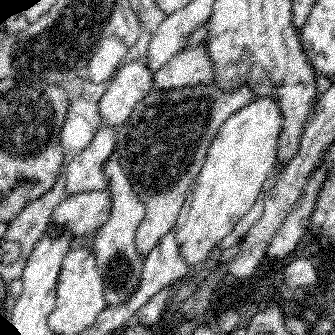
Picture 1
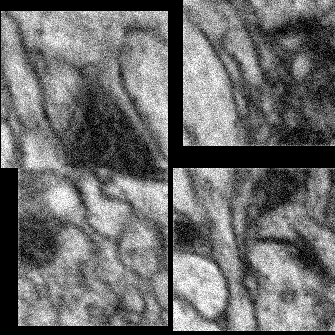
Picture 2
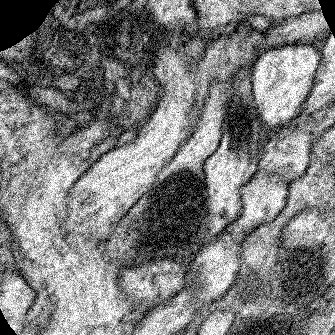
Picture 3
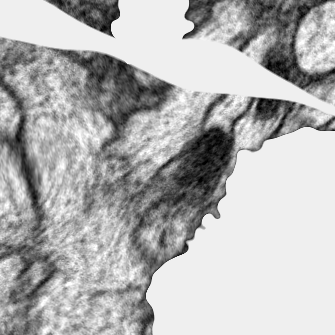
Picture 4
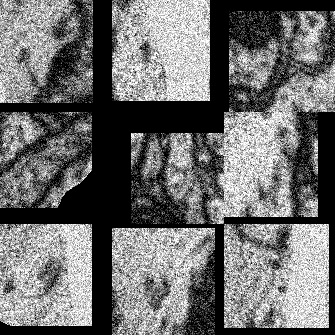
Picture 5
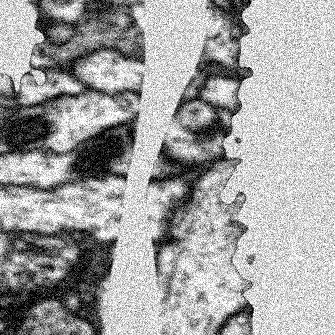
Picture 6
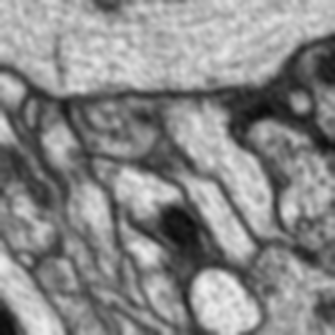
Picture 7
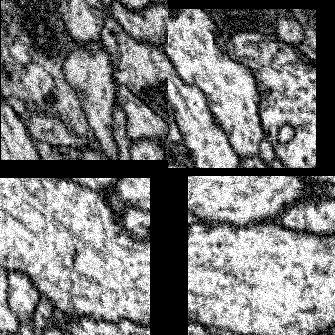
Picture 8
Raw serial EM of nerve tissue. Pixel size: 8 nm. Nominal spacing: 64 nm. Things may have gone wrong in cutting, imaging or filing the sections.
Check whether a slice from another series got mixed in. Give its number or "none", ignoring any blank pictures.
5

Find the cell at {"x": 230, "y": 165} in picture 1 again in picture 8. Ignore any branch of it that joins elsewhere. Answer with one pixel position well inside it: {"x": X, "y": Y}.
{"x": 188, "y": 37}

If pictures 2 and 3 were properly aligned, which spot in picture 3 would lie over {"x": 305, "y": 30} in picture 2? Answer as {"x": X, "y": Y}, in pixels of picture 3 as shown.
{"x": 31, "y": 90}

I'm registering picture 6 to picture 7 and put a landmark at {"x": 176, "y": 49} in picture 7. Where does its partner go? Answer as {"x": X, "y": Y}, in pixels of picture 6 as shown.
{"x": 220, "y": 231}

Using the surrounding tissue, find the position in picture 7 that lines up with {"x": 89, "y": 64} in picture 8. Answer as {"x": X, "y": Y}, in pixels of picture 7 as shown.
{"x": 85, "y": 206}

